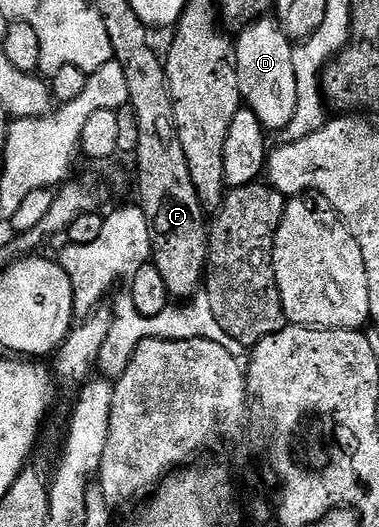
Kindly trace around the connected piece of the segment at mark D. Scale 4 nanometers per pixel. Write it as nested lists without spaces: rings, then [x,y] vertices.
[[[263,17],[250,24],[236,39],[238,76],[243,104],[260,117],[270,133],[281,133],[296,113],[296,69],[292,69],[292,40],[273,18]]]

